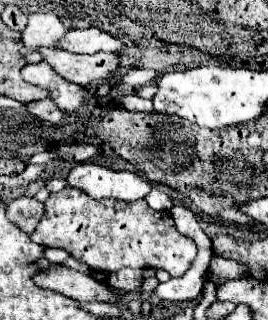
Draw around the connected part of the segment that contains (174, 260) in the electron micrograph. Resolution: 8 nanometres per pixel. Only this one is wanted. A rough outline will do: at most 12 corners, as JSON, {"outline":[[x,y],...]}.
{"outline":[[66,186],[30,236],[94,272],[184,276],[196,244],[146,200]]}

